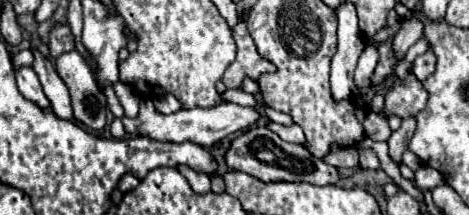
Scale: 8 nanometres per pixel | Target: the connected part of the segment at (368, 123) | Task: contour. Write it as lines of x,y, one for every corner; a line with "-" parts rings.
369,112
367,118
365,118
365,122
363,122
363,126
365,126
365,132
367,132
367,136
371,140
387,140
387,136
391,134
387,118
381,116
381,114

